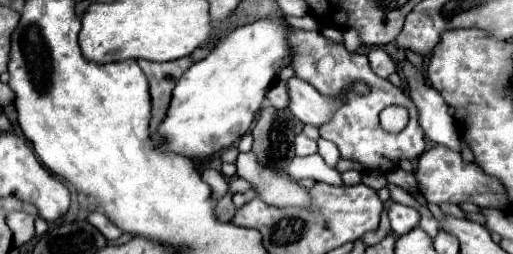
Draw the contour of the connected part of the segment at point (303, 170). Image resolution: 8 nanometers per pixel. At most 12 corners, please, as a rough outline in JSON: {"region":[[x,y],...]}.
{"region":[[320,154],[294,158],[288,174],[344,186]]}

